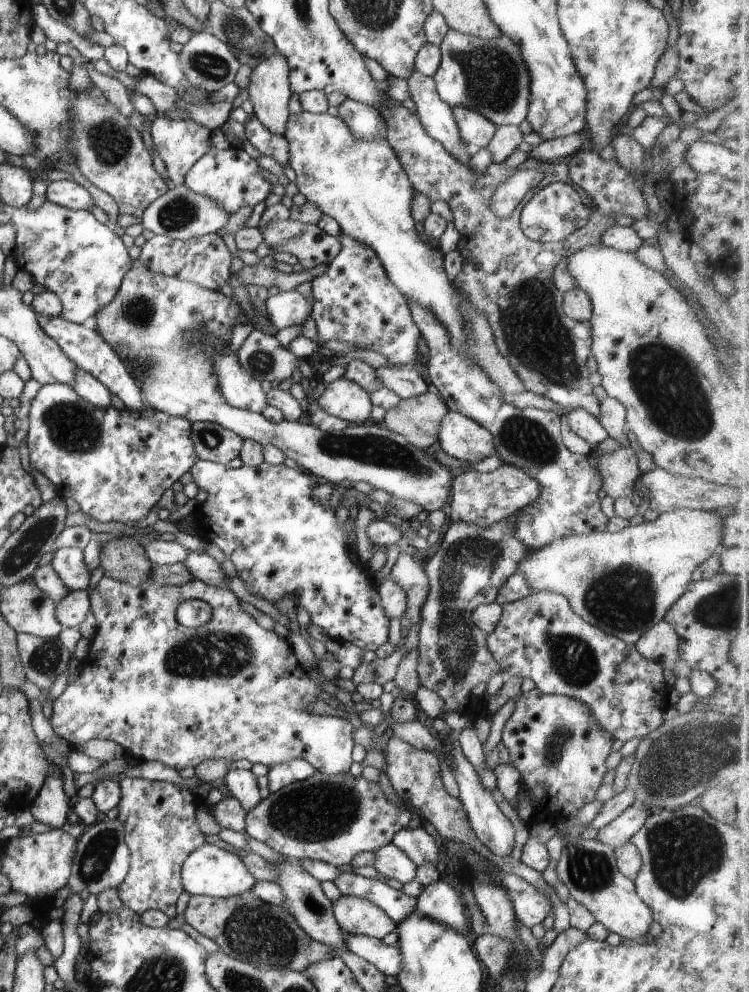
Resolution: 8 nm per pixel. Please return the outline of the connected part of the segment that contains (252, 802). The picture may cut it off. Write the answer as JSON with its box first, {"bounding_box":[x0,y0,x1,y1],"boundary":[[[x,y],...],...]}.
{"bounding_box":[224,769,264,812],"boundary":[[[244,769],[229,770],[224,776],[224,782],[232,796],[248,812],[264,797],[264,791],[258,787],[256,775]]]}

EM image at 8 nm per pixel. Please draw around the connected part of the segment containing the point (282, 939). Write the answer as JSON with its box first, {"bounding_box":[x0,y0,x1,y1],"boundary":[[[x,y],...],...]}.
{"bounding_box":[184,891,338,974],"boundary":[[[252,891],[233,897],[192,895],[184,910],[185,921],[218,944],[220,950],[257,969],[290,969],[303,974],[307,966],[338,956],[334,946],[313,939],[290,911],[260,900]]]}

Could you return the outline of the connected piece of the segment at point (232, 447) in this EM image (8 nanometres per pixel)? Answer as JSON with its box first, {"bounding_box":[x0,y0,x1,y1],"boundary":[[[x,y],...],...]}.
{"bounding_box":[191,421,244,465],"boundary":[[[206,421],[192,423],[191,439],[200,459],[221,465],[238,458],[244,441],[231,430]]]}

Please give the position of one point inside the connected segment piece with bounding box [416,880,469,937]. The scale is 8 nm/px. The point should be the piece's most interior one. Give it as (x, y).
(439, 901)

